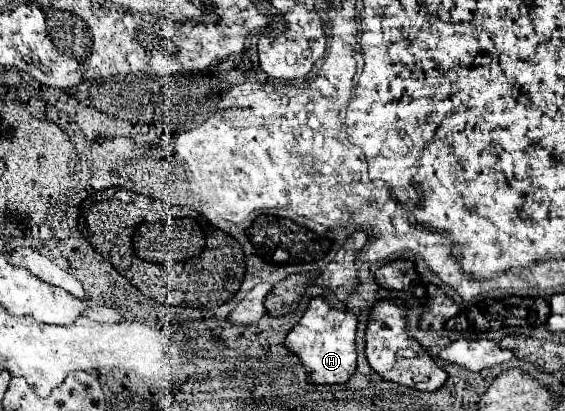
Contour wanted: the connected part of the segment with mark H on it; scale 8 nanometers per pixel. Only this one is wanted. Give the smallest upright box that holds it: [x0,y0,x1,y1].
[285,298,357,384]

